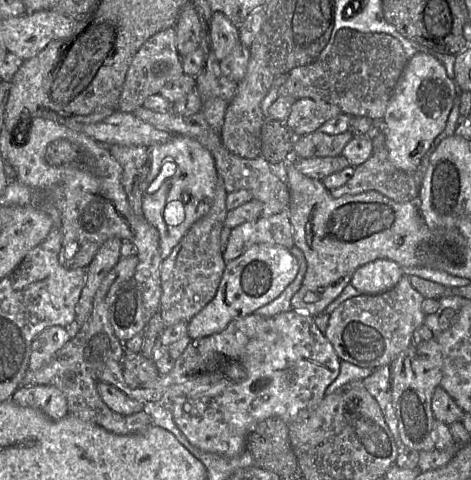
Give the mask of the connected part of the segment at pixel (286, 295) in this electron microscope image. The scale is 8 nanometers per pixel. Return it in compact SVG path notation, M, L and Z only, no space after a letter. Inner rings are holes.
M295 245L289 249L296 258L299 270L295 279L282 291L282 293L268 304L256 309L253 313L264 317L273 317L276 314L292 310L291 299L300 289L307 270L304 253Z

